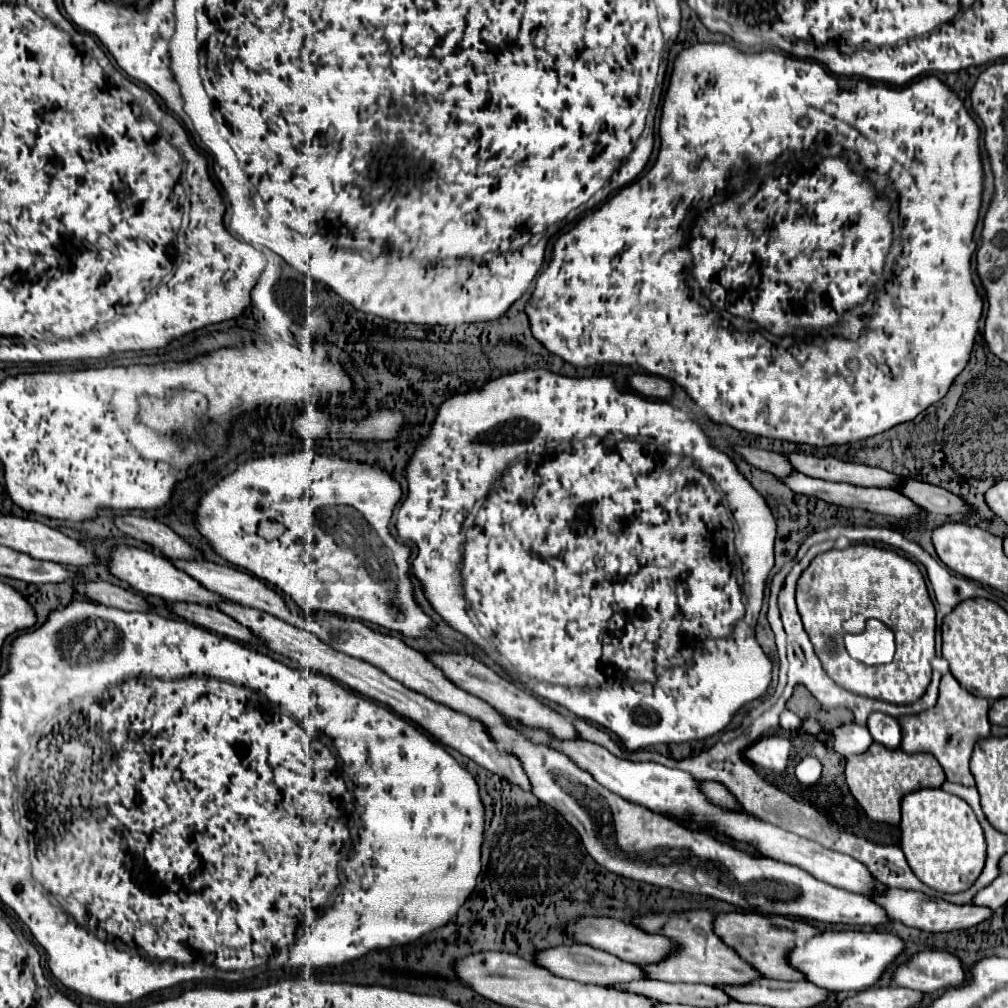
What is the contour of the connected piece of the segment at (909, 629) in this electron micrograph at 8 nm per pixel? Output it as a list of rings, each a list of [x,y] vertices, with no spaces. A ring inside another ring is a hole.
[[[867,543],[848,545],[846,549],[840,549],[840,551],[830,549],[818,557],[814,557],[812,563],[808,565],[808,569],[804,569],[804,573],[800,575],[798,589],[796,589],[796,605],[798,605],[798,613],[802,617],[804,629],[814,645],[814,651],[824,667],[824,671],[842,689],[852,691],[856,695],[896,703],[896,705],[908,705],[914,699],[918,699],[920,695],[924,695],[924,691],[931,681],[931,660],[936,653],[936,649],[934,649],[936,611],[934,611],[934,605],[928,595],[924,577],[910,559],[898,555],[892,549]],[[870,619],[882,621],[896,635],[896,655],[894,655],[894,661],[888,665],[868,667],[860,661],[852,661],[852,657],[846,651],[844,637],[862,633]]]

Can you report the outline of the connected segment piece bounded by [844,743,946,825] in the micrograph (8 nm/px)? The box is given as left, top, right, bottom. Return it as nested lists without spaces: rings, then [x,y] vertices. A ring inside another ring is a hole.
[[[872,743],[862,755],[846,761],[846,783],[854,799],[862,805],[872,821],[898,825],[900,823],[900,801],[906,793],[924,787],[940,787],[944,783],[944,771],[934,755],[930,753],[904,753],[900,749],[886,749],[880,743]]]

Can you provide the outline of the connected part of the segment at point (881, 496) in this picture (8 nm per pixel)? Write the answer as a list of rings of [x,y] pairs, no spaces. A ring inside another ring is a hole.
[[[792,473],[784,479],[780,479],[786,487],[790,487],[794,493],[802,493],[802,495],[810,495],[810,497],[818,497],[826,503],[834,503],[834,505],[842,505],[842,507],[860,507],[872,513],[882,513],[882,515],[894,515],[894,517],[912,517],[922,513],[920,507],[916,507],[910,499],[904,499],[904,495],[896,493],[894,489],[880,489],[880,487],[858,487],[858,485],[850,485],[850,483],[832,483],[832,481],[824,481],[824,479],[814,479],[802,473]]]

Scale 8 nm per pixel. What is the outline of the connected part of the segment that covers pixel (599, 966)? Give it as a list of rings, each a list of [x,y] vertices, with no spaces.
[[[560,945],[560,947],[550,947],[548,951],[536,951],[534,955],[534,963],[536,965],[544,965],[548,971],[552,971],[554,975],[578,981],[578,983],[592,983],[592,985],[602,985],[602,987],[610,987],[614,983],[626,983],[626,981],[634,981],[634,979],[642,979],[642,971],[638,965],[634,963],[626,963],[606,951],[598,951],[592,949],[588,945]]]

